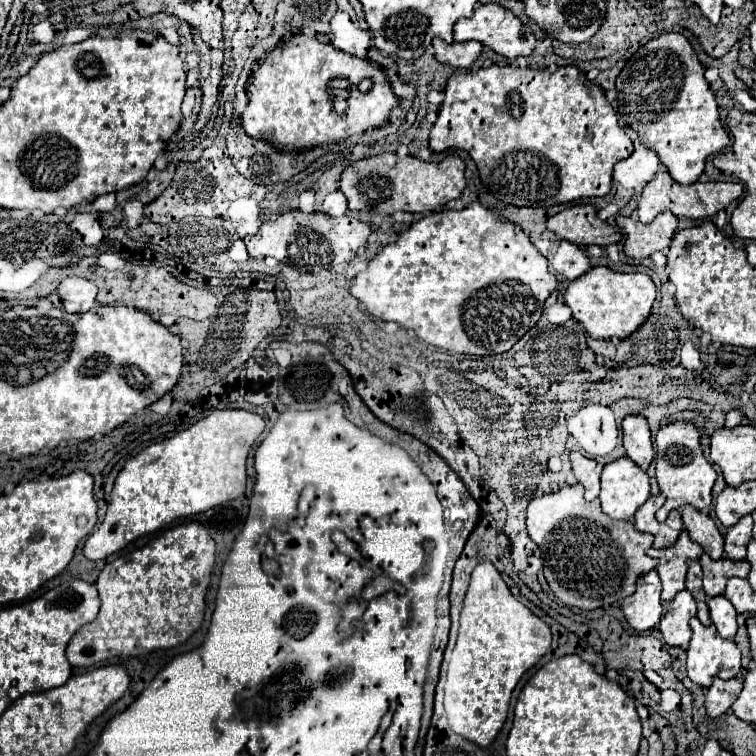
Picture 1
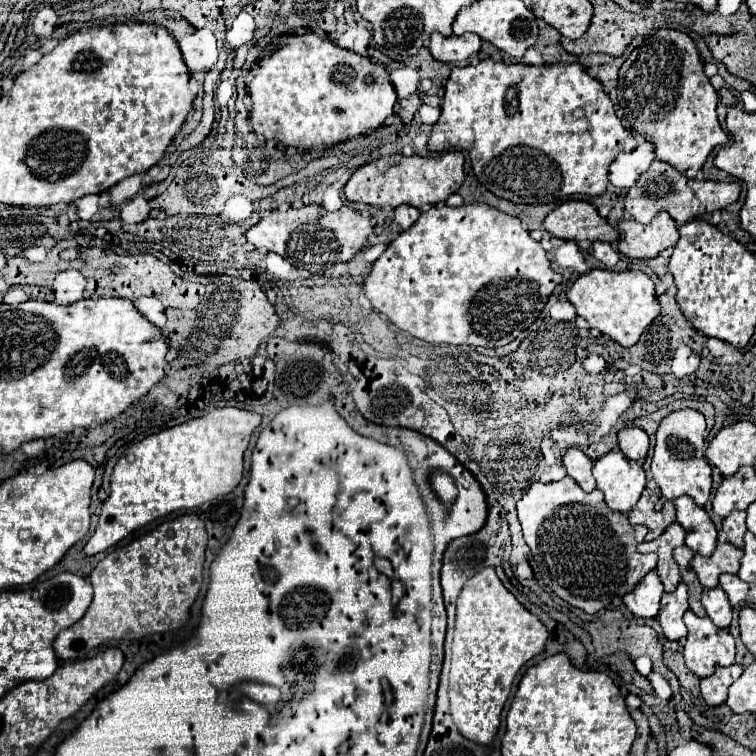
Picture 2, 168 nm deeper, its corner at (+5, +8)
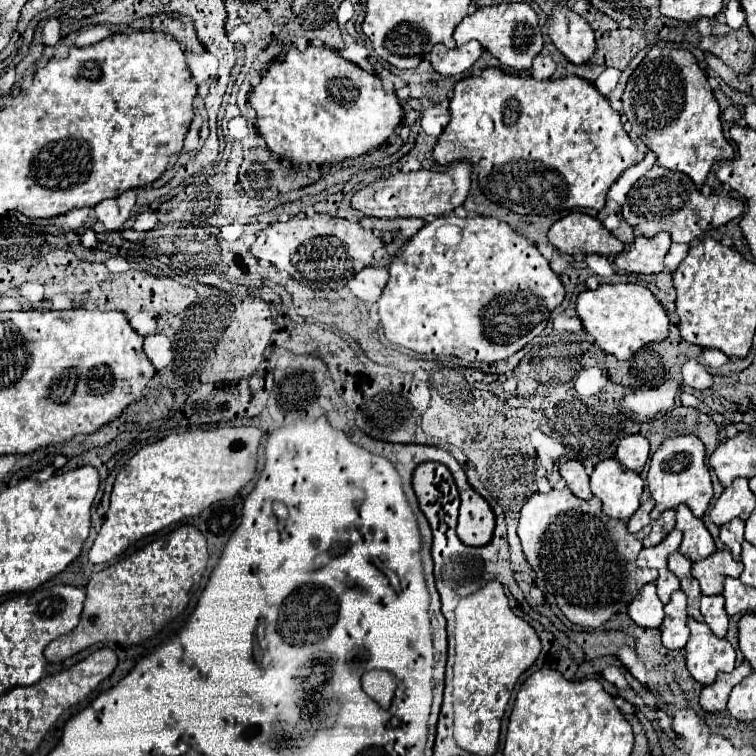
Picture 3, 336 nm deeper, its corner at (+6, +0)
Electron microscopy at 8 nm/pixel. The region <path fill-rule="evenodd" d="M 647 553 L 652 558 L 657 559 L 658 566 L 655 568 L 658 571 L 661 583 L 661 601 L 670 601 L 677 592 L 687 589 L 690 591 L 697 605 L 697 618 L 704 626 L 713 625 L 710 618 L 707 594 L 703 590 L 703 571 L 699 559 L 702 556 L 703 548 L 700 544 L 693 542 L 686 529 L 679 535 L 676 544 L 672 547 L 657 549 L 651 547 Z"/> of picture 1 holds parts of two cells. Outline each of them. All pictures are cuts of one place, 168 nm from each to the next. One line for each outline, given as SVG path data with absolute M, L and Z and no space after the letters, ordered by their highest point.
M684 529L674 546L662 549L651 547L647 553L658 561L655 569L662 583L661 601L670 601L677 592L685 589L688 560L699 560L703 548L693 542Z
M688 560L685 589L690 591L696 601L698 620L704 626L713 625L707 604L707 594L703 590L703 571L699 560Z

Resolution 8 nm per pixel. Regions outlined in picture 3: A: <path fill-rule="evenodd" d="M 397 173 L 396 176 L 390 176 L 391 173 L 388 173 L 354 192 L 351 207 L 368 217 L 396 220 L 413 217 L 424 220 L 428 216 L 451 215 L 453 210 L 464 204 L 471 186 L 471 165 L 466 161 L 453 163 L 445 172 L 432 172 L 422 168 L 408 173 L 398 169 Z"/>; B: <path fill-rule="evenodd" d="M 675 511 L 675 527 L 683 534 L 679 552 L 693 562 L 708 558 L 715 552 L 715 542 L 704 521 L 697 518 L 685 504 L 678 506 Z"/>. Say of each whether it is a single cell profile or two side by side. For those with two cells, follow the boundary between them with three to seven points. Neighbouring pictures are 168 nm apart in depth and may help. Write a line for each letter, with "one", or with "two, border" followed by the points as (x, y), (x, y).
A: one
B: one

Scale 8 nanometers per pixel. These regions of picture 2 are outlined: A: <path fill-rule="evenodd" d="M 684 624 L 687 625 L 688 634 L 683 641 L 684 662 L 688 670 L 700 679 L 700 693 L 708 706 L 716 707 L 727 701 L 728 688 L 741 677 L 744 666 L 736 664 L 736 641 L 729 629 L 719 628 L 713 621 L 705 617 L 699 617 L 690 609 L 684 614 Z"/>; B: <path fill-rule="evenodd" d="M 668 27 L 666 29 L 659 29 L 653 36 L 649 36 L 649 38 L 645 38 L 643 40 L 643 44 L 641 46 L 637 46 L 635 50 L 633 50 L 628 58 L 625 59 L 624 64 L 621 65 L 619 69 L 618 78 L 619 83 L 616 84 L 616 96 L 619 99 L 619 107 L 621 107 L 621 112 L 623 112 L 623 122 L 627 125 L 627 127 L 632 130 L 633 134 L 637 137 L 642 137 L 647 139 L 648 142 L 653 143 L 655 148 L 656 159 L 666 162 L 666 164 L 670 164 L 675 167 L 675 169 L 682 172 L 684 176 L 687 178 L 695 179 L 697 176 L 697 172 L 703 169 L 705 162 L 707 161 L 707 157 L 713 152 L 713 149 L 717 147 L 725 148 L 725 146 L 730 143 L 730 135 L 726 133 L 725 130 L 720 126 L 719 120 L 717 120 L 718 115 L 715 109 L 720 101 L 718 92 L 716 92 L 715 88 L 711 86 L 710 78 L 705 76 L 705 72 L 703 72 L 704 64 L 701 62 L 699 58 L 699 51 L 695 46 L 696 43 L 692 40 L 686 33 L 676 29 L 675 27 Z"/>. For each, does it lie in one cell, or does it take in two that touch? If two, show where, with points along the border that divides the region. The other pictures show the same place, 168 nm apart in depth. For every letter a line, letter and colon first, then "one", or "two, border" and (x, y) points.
A: two, border (734, 663), (727, 666), (718, 666), (710, 675), (700, 679)
B: one

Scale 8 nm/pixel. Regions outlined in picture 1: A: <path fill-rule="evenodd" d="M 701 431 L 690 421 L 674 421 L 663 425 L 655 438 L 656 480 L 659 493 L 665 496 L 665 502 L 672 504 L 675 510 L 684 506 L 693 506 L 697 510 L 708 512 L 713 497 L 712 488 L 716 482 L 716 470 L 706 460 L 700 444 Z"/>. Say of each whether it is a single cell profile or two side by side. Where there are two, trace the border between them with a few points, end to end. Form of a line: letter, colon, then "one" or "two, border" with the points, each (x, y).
A: one

